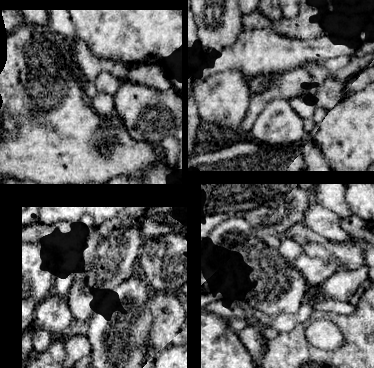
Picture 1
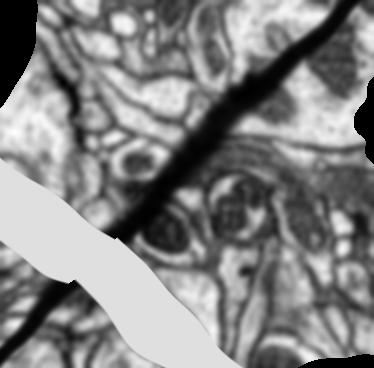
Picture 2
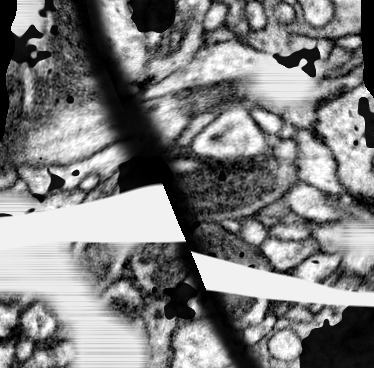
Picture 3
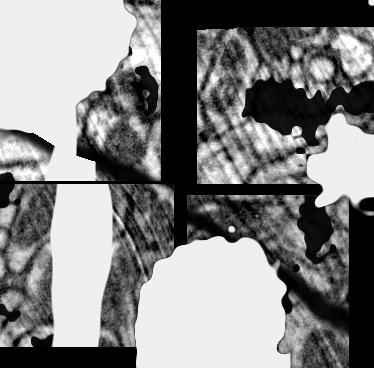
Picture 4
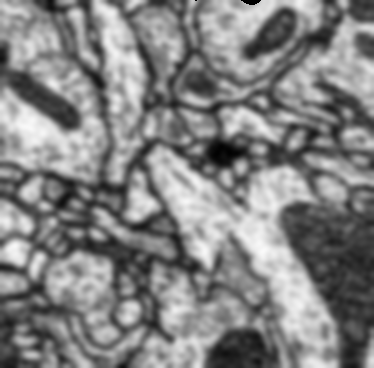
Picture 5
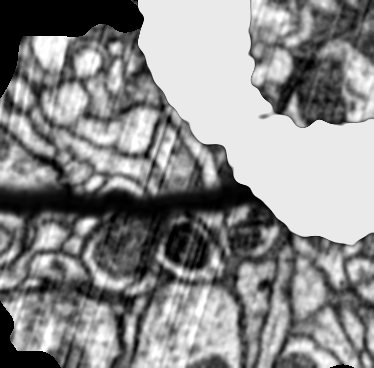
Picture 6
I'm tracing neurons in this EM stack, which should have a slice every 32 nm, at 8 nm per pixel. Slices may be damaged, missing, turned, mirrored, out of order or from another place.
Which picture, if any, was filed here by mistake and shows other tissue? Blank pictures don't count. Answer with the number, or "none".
5

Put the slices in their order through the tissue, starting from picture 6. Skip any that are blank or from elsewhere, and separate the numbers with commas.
6, 2, 4, 1, 3

